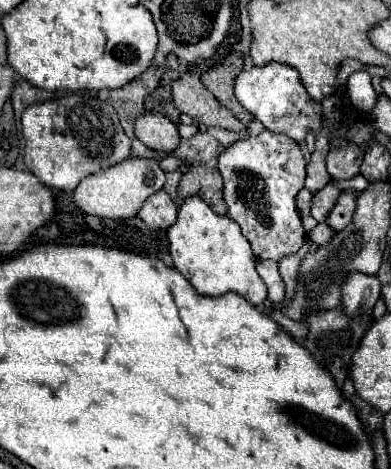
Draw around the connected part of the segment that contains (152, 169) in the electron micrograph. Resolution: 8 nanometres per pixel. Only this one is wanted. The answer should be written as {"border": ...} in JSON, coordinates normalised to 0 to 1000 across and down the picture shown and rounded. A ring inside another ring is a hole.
{"border":[[[330,337],[274,367],[253,367],[243,375],[212,380],[202,401],[187,409],[187,422],[192,422],[192,435],[217,456],[253,461],[253,465],[284,465],[284,469],[320,469],[320,465],[350,461],[371,426],[386,414],[407,409],[417,392],[422,392],[422,367],[412,362],[402,341]]]}

